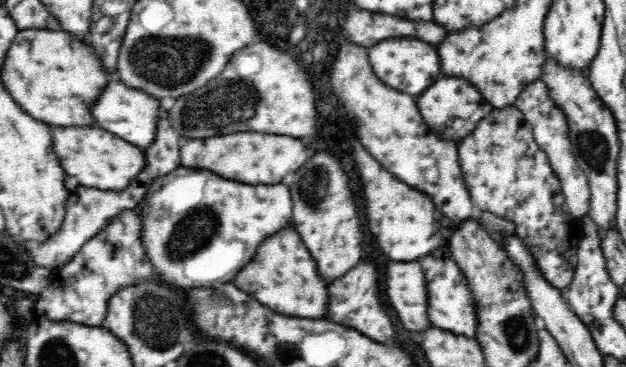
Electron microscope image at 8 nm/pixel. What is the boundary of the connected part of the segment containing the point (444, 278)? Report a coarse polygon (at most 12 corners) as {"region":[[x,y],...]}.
{"region":[[440,248],[418,260],[430,288],[430,320],[474,336],[473,288]]}

